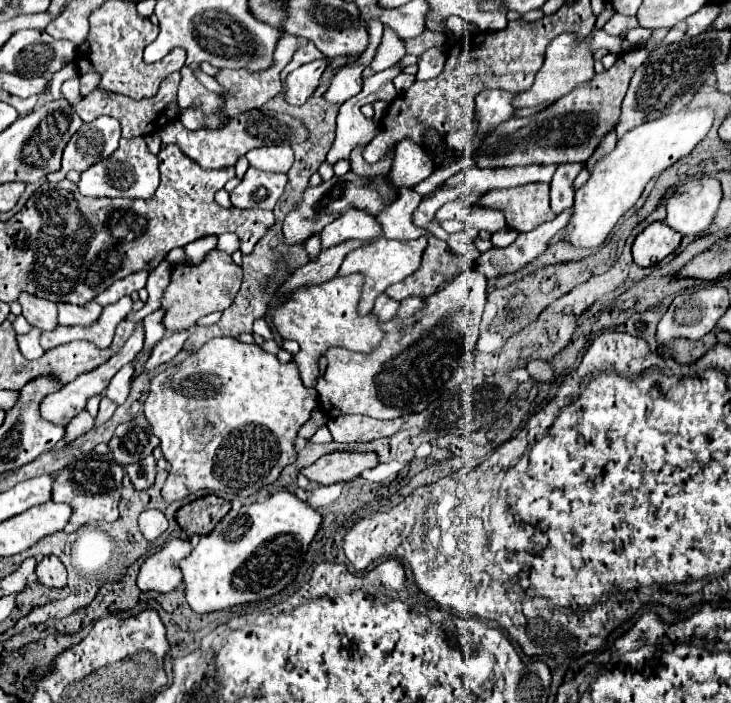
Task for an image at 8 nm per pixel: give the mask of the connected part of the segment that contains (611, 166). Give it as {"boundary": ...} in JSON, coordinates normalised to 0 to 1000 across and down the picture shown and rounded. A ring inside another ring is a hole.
{"boundary":[[[952,154],[952,156],[930,156],[922,162],[911,162],[892,174],[881,174],[865,182],[854,196],[845,199],[837,219],[826,222],[813,245],[807,248],[804,259],[788,273],[785,279],[785,304],[780,319],[774,321],[774,341],[793,353],[813,353],[821,350],[829,336],[837,330],[843,316],[870,290],[878,279],[884,262],[892,253],[900,253],[911,239],[917,239],[930,225],[941,222],[958,199],[969,191],[977,174],[977,154]]]}

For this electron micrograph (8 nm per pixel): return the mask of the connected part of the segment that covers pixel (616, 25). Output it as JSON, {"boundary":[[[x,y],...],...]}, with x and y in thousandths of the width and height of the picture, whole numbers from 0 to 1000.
{"boundary":[[[840,20],[832,28],[832,48],[851,48],[856,43],[867,43],[876,34],[870,31],[870,23],[854,23],[854,20]]]}

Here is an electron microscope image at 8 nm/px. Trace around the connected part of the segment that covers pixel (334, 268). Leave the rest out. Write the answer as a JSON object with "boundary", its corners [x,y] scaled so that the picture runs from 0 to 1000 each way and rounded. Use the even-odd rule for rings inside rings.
{"boundary":[[[476,341],[468,344],[465,350],[451,350],[451,353],[440,353],[438,361],[430,370],[421,370],[416,378],[410,378],[399,395],[386,407],[383,421],[399,415],[408,407],[419,407],[419,404],[438,404],[446,401],[449,395],[462,390],[462,381],[468,376],[468,367],[479,358],[498,350],[498,344],[492,341]]]}

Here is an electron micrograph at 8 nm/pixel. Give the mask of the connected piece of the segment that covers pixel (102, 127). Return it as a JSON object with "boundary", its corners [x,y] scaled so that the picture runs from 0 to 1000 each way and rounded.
{"boundary":[[[137,165],[115,176],[90,205],[85,219],[85,239],[68,248],[68,259],[82,259],[96,242],[115,245],[120,236],[148,225],[164,199],[164,174],[153,165]]]}

